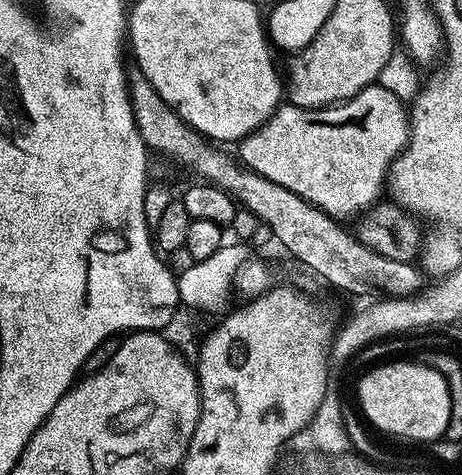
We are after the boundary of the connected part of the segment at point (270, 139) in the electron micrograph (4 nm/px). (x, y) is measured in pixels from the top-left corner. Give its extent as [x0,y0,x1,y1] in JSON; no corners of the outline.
[238,84,409,220]

